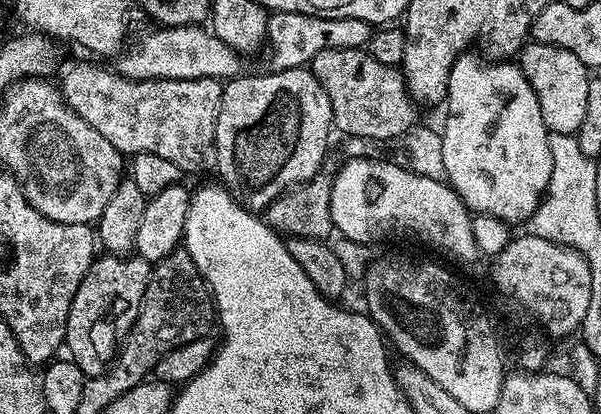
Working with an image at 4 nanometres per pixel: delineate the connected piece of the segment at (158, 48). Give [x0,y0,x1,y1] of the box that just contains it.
[116,25,243,81]

